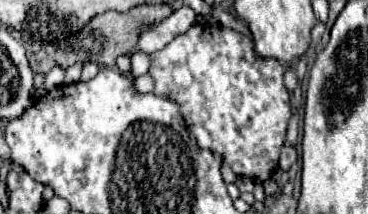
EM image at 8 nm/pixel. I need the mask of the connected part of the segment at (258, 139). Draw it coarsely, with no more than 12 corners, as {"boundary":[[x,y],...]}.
{"boundary":[[194,24],[150,54],[200,148],[266,182],[290,120],[284,66]]}

